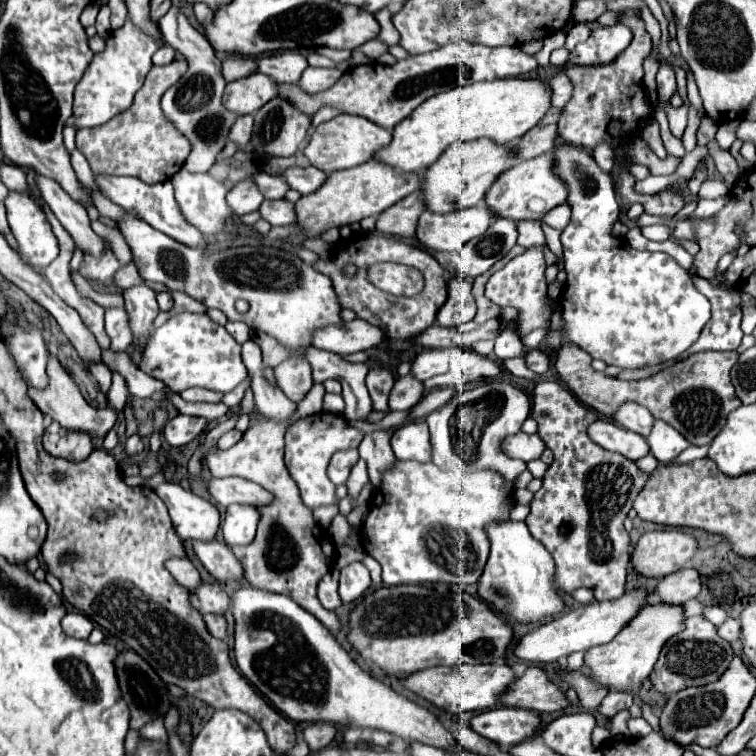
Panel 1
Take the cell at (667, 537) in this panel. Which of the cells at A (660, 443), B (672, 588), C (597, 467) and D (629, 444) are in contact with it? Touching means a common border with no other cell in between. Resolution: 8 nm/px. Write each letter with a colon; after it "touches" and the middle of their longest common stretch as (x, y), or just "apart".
A: apart
B: touches (672, 572)
C: touches (628, 557)
D: apart

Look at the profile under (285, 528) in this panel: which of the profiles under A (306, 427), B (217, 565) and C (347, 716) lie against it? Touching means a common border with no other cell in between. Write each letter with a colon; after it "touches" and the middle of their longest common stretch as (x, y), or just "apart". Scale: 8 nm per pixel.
A: touches (289, 473)
B: touches (239, 562)
C: touches (294, 601)

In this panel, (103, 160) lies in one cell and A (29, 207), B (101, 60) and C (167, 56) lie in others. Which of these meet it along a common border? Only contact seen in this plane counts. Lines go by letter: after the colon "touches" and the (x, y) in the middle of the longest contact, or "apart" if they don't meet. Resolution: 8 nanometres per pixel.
A: apart
B: touches (121, 111)
C: touches (164, 65)

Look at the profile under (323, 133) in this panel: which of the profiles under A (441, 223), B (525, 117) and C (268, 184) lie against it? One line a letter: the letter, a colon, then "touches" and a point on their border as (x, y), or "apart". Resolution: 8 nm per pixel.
A: apart
B: touches (383, 145)
C: apart

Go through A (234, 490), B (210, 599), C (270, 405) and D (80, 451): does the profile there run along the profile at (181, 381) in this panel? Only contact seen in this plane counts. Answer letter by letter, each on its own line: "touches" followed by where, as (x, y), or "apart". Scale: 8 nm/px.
A: apart
B: apart
C: touches (242, 360)
D: apart

